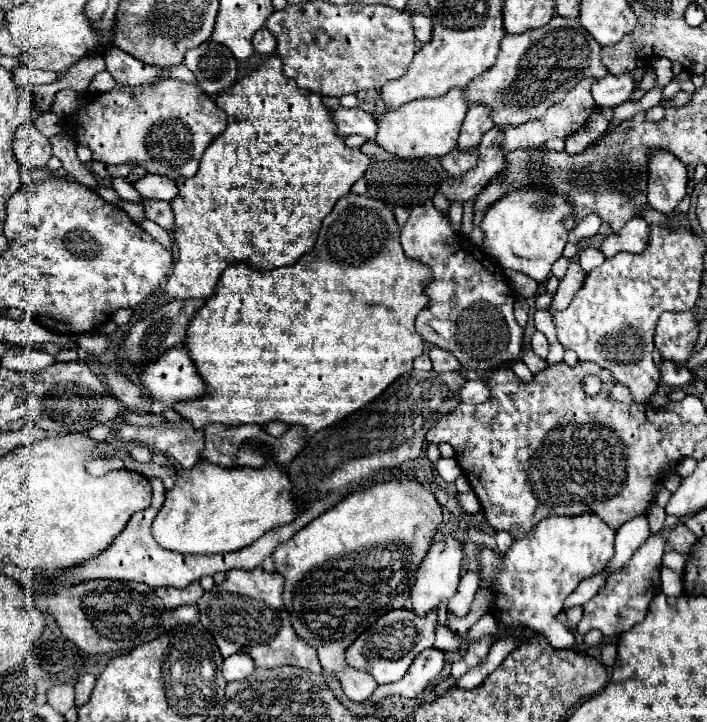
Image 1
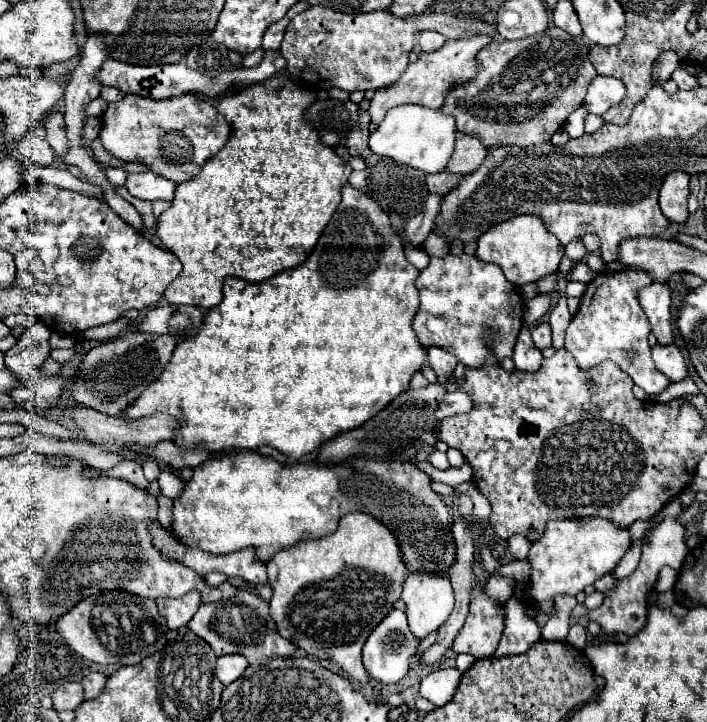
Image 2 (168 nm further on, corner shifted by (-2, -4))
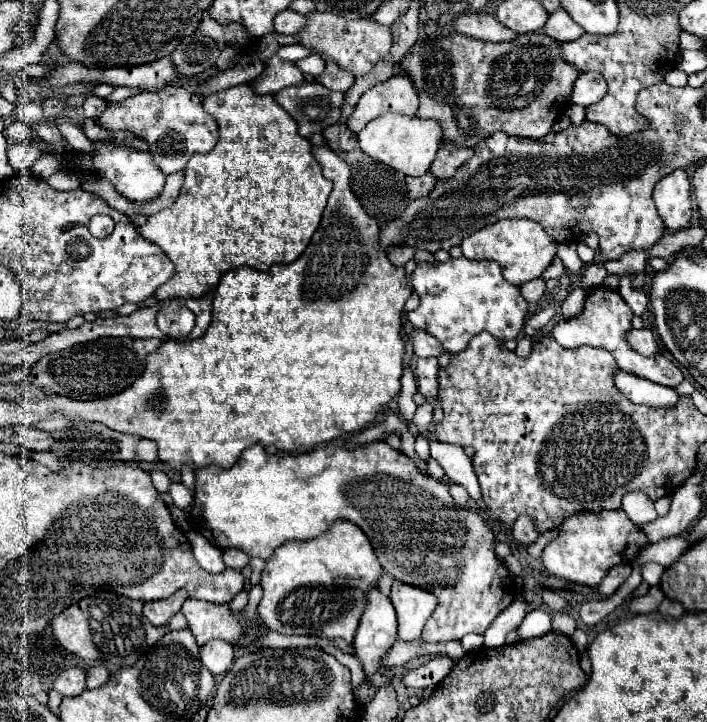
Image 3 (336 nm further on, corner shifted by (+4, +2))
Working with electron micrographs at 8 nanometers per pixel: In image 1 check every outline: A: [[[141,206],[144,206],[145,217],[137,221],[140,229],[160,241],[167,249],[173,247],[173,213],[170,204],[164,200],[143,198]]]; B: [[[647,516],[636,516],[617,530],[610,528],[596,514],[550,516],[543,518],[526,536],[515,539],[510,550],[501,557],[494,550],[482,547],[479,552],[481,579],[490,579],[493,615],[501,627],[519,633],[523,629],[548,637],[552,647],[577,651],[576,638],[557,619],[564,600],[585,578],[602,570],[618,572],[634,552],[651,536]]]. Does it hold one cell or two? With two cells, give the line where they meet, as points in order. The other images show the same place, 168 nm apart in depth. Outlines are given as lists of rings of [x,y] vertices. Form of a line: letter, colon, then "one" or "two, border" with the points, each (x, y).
A: two, border (145, 217), (151, 219), (170, 233)
B: two, border (617, 530), (614, 537), (614, 552), (607, 563), (607, 569)

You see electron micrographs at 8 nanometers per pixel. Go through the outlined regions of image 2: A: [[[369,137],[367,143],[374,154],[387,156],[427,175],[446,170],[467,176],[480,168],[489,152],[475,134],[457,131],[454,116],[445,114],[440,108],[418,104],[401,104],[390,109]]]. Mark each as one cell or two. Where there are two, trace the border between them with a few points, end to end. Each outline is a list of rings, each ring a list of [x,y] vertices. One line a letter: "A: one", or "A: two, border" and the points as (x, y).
A: two, border (457, 131), (454, 134), (454, 149), (445, 165), (446, 169)

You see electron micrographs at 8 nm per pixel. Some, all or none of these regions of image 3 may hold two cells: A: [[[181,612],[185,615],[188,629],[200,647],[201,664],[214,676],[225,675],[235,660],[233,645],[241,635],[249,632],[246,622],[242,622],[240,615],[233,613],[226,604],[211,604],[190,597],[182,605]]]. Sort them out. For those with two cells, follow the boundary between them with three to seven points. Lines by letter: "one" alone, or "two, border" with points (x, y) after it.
A: two, border (233, 644), (225, 639), (215, 638), (210, 639), (200, 648)

